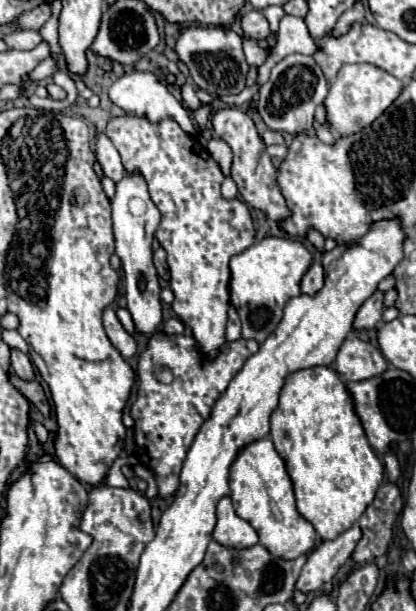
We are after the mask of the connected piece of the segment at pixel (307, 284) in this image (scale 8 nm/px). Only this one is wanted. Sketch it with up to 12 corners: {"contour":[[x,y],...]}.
{"contour":[[316,253],[302,279],[302,293],[316,295],[324,287],[324,271]]}

